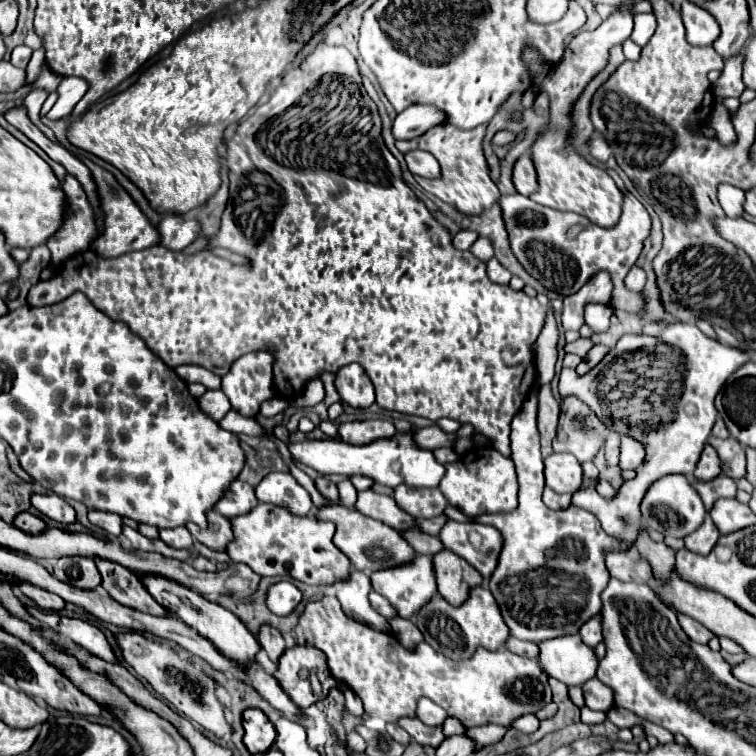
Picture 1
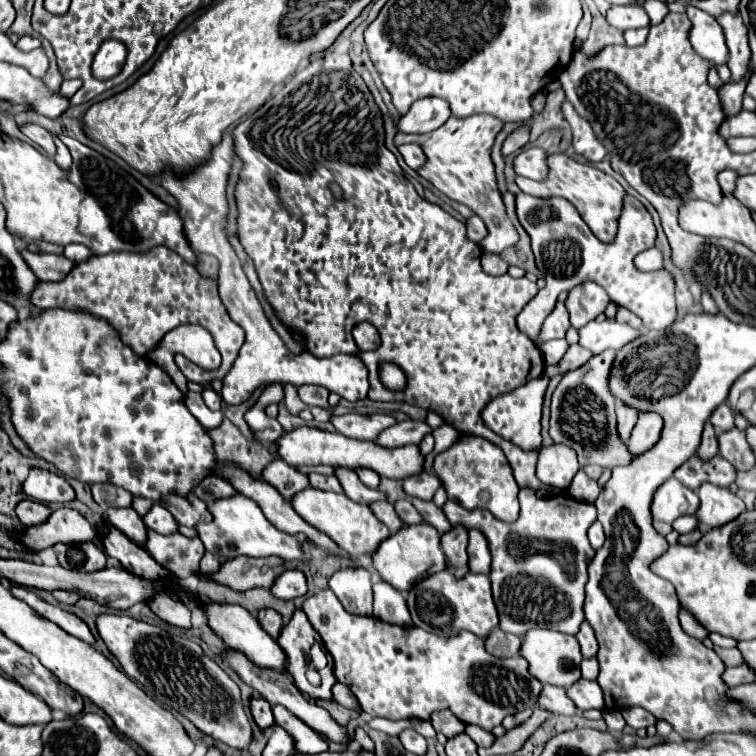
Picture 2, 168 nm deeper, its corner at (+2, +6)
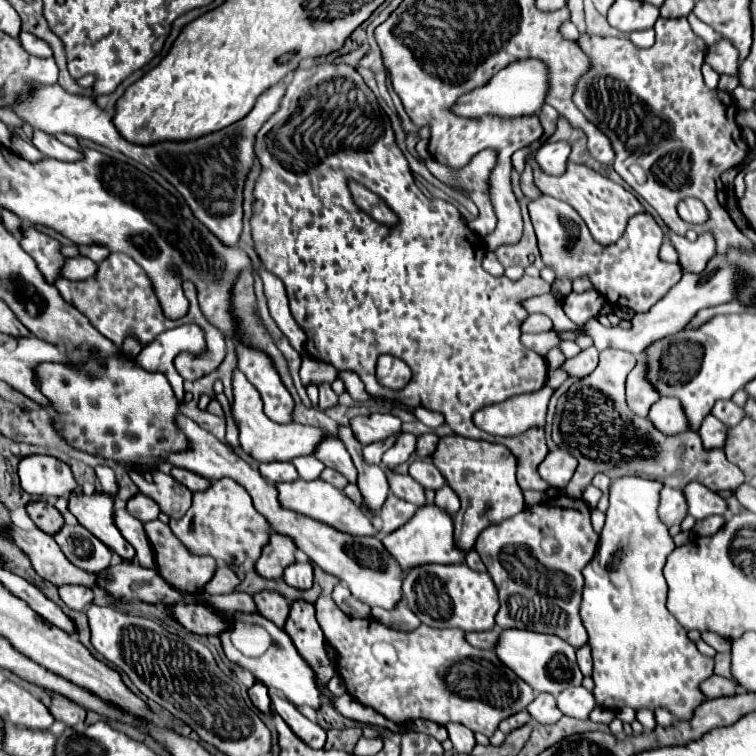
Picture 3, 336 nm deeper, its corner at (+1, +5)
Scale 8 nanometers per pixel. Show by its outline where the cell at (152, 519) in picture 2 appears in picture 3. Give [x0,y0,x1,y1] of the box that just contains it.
[127,493,159,521]

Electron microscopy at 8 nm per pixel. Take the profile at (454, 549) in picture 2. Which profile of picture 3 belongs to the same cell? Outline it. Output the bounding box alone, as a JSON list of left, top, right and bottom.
[431,435,525,553]

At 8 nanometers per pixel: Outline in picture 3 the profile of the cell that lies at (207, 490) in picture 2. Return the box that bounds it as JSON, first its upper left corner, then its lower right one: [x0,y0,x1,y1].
[171,467,211,491]

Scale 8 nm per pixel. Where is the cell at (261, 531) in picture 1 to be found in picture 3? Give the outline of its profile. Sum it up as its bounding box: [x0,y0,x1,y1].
[169,479,271,565]

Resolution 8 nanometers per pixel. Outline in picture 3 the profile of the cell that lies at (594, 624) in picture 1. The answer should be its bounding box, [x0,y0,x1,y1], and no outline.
[577,645,593,675]

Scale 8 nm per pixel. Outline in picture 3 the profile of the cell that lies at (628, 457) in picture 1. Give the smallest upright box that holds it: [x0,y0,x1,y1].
[647,397,687,437]

